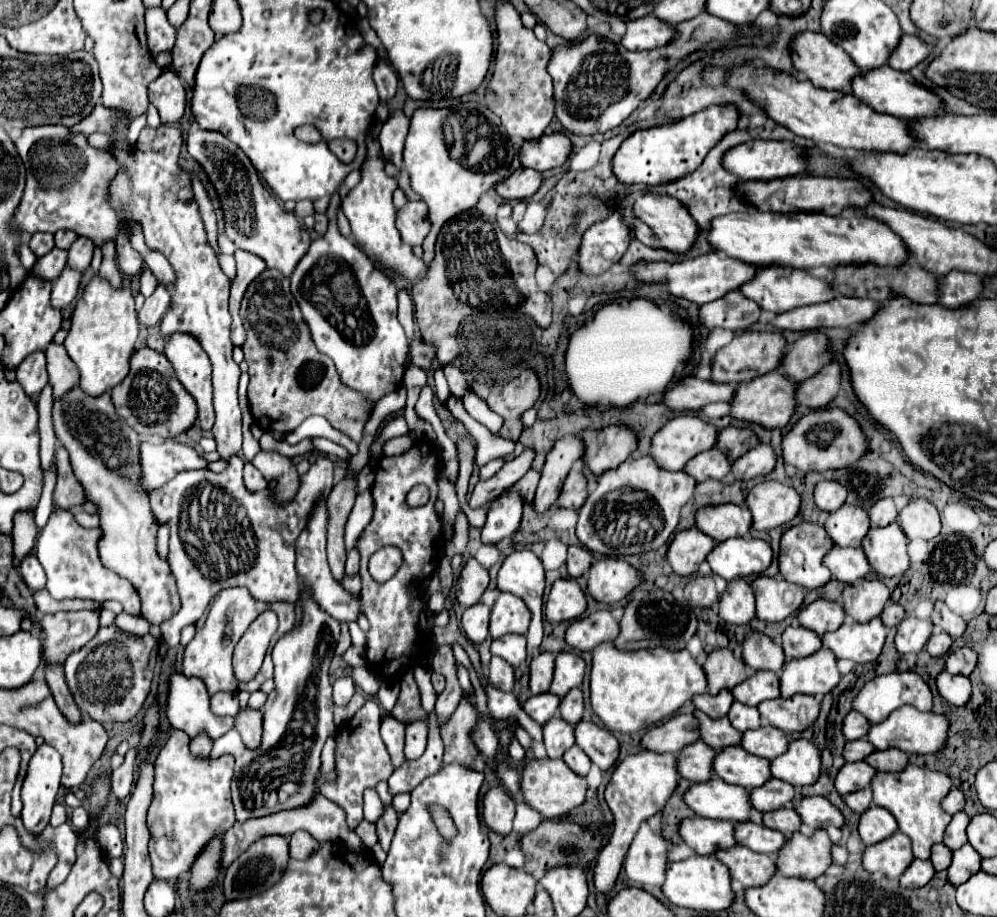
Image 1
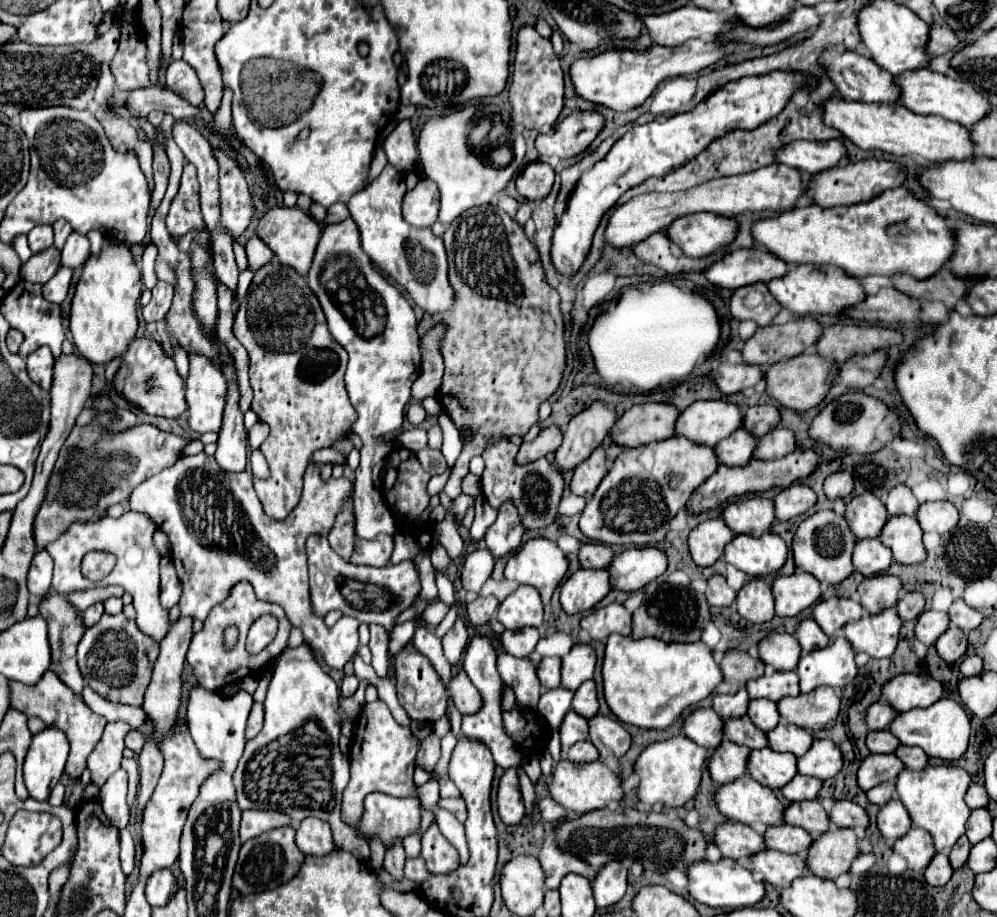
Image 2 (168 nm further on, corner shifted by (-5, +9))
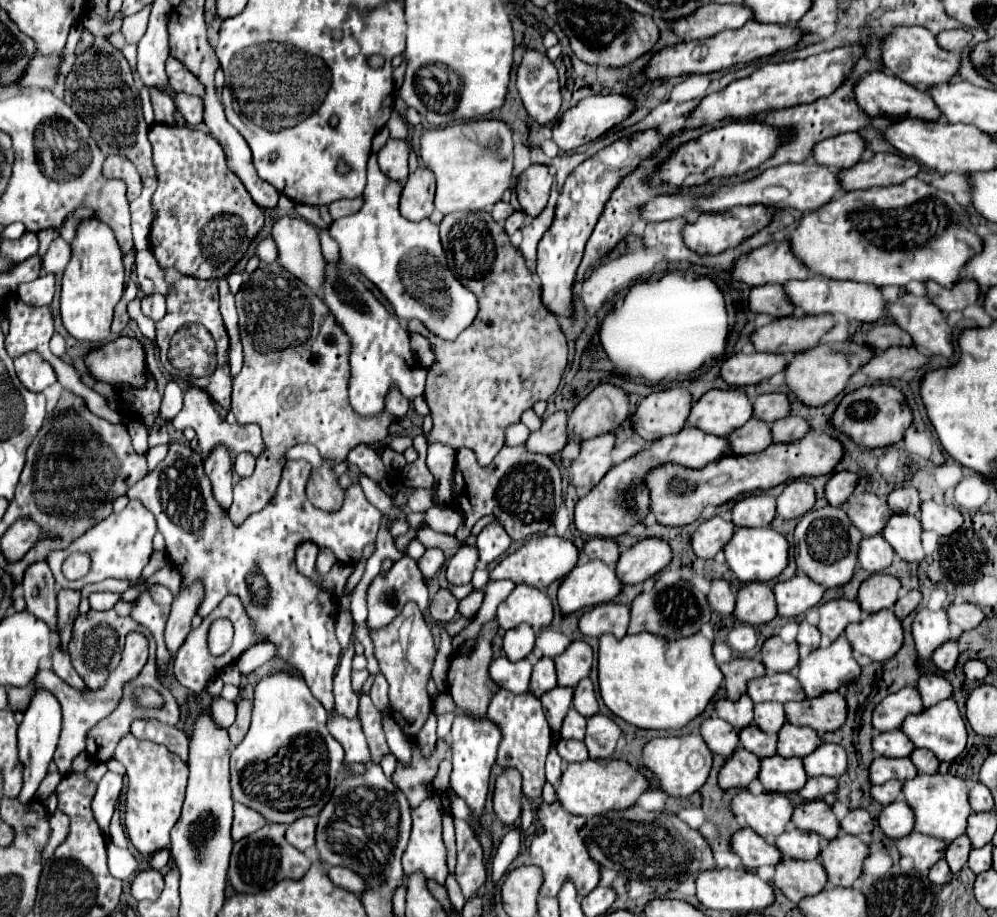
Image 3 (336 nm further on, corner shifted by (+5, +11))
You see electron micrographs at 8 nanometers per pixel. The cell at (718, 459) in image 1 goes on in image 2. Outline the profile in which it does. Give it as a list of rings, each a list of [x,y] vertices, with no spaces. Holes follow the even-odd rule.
[[[736,429],[730,437],[722,439],[714,447],[718,465],[730,465],[730,467],[746,465],[752,459],[754,445],[756,445],[756,437],[752,437],[744,429]]]

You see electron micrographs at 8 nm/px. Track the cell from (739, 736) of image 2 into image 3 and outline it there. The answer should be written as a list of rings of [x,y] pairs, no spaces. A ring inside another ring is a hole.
[[[750,725],[750,727],[740,731],[740,743],[746,751],[750,751],[756,757],[764,759],[764,757],[776,755],[778,735],[768,735],[768,733],[760,731],[756,725]]]

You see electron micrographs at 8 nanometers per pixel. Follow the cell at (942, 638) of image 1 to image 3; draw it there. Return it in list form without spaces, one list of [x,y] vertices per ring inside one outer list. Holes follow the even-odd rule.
[[[948,641],[948,643],[944,643],[942,647],[936,649],[936,653],[934,653],[934,663],[936,663],[936,667],[938,667],[940,671],[946,673],[946,671],[950,671],[950,669],[956,665],[958,655],[960,655],[958,643],[956,643],[956,641]]]

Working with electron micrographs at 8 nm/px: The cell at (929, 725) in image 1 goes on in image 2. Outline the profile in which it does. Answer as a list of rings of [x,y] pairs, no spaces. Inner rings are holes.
[[[940,699],[926,709],[916,707],[916,709],[910,709],[906,713],[898,713],[888,729],[904,745],[918,745],[924,749],[926,755],[934,755],[934,757],[952,761],[952,759],[958,759],[968,747],[970,719],[960,703],[956,703],[952,699]]]

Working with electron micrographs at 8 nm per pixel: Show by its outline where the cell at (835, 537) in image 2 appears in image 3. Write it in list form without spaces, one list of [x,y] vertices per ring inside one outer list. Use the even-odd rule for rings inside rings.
[[[822,507],[808,511],[794,531],[794,559],[798,571],[806,573],[812,581],[828,587],[846,585],[858,563],[858,547],[862,541],[862,533],[854,527],[850,517],[840,507]]]

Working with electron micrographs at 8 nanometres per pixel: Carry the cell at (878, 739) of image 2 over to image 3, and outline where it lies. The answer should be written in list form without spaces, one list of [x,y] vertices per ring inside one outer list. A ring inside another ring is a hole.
[[[902,731],[878,733],[872,747],[882,757],[908,757],[916,749],[916,745]]]

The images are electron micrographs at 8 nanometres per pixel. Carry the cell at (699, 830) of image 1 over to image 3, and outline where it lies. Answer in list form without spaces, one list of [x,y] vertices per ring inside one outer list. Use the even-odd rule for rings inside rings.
[[[750,827],[740,829],[732,837],[732,849],[740,855],[742,865],[746,865],[748,869],[758,869],[760,865],[778,865],[782,861],[780,849],[766,843]]]

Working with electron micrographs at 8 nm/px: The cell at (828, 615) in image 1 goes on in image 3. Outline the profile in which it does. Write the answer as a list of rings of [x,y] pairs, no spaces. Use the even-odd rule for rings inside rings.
[[[834,599],[830,603],[824,603],[818,611],[820,611],[818,629],[822,635],[828,635],[832,641],[838,639],[850,623],[862,621],[860,605],[848,599]]]

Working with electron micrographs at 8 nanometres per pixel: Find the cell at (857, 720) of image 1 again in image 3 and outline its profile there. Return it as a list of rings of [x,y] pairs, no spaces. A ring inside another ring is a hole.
[[[904,687],[892,695],[888,695],[882,703],[876,705],[872,723],[878,733],[888,733],[900,729],[908,715],[918,715],[924,711],[920,693],[916,687]]]

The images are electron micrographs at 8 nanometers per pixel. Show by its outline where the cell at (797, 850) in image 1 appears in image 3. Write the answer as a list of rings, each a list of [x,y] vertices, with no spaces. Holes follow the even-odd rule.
[[[842,833],[822,849],[820,857],[824,861],[824,869],[828,871],[830,885],[852,887],[862,875],[862,865],[868,857],[868,845],[858,837]]]

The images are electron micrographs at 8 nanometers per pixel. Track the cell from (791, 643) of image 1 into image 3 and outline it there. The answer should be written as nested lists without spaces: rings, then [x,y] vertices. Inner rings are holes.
[[[802,621],[800,623],[800,633],[798,633],[798,645],[800,645],[800,657],[806,657],[810,651],[818,649],[818,645],[820,645],[818,627],[810,625],[808,621]]]

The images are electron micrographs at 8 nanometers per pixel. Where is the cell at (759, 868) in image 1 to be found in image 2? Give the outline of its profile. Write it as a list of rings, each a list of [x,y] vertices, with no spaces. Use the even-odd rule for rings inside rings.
[[[764,849],[760,853],[750,855],[748,861],[750,861],[752,873],[762,877],[762,881],[774,885],[778,891],[782,891],[786,885],[790,885],[792,879],[808,873],[804,855],[786,855],[780,851]]]

